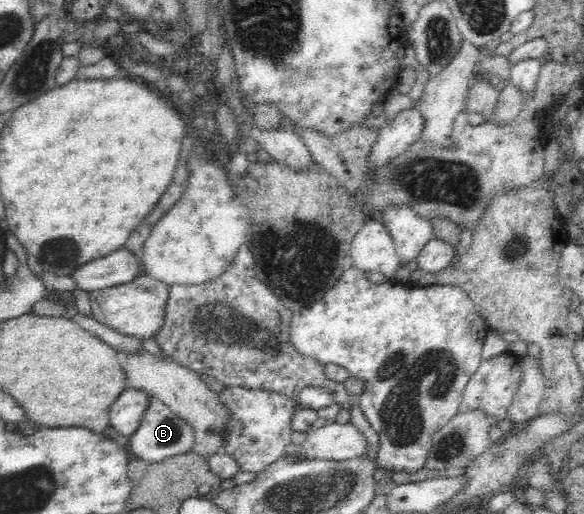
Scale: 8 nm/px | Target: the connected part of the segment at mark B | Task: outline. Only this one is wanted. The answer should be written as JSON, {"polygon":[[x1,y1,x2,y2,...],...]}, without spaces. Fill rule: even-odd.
{"polygon":[[150,396,149,406,145,410,141,424,137,431,128,438,126,449,129,451,130,458,155,464,165,460,168,456,177,456,189,451,195,443,194,430,190,424,158,398]]}

